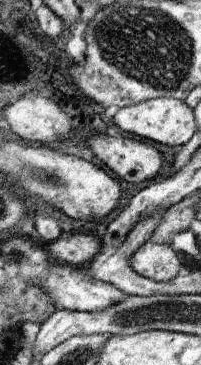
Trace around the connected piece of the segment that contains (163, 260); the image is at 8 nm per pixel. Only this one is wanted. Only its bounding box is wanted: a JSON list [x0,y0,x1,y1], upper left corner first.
[129,241,183,283]

